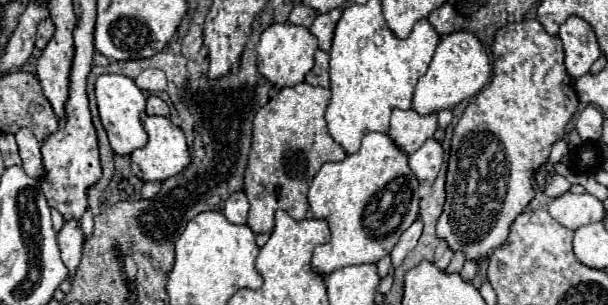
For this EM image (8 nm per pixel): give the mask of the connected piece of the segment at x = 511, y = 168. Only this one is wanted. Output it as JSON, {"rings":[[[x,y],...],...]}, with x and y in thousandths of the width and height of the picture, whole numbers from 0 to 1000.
{"rings":[[[859,66],[852,79],[826,85],[813,118],[809,151],[809,262],[796,282],[763,361],[747,413],[743,492],[734,564],[734,662],[717,734],[717,767],[740,820],[763,826],[766,852],[789,852],[806,839],[816,813],[836,800],[839,748],[852,702],[882,643],[878,564],[901,511],[911,466],[924,459],[931,413],[951,361],[951,315],[944,262],[928,216],[924,131],[901,111],[885,66]]]}

